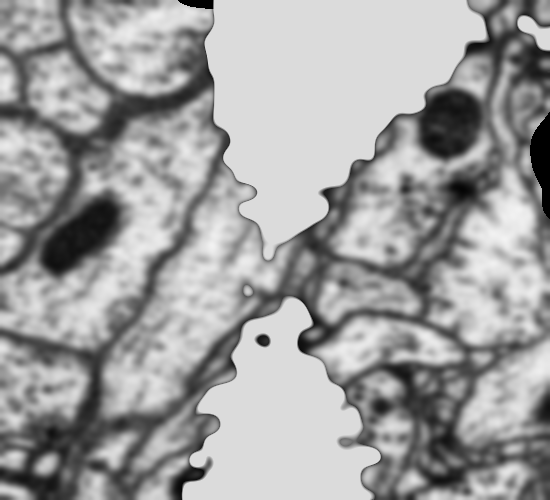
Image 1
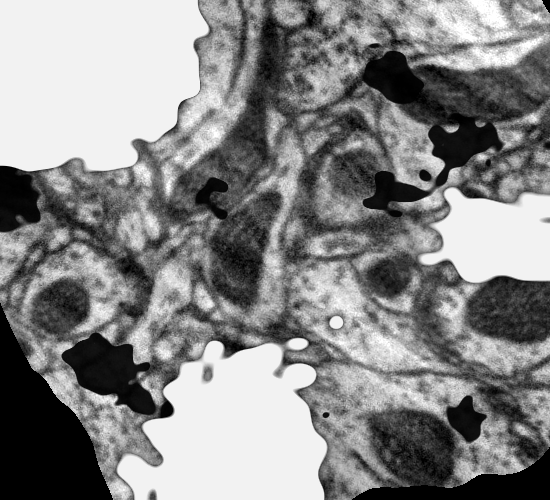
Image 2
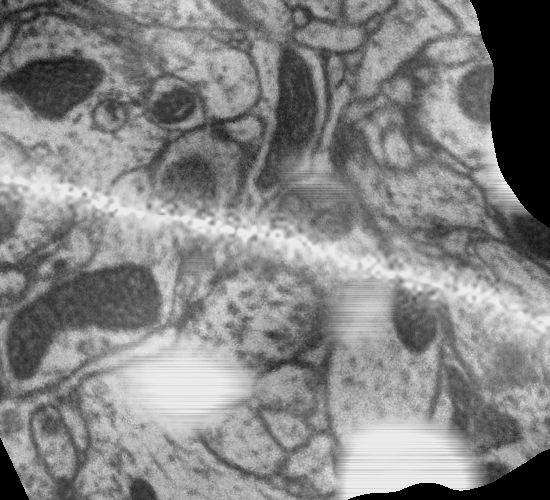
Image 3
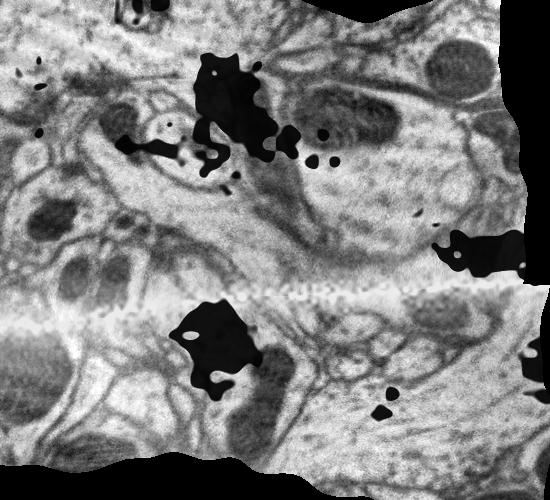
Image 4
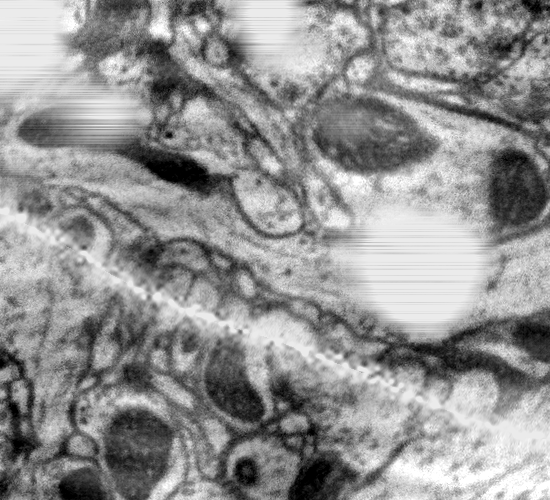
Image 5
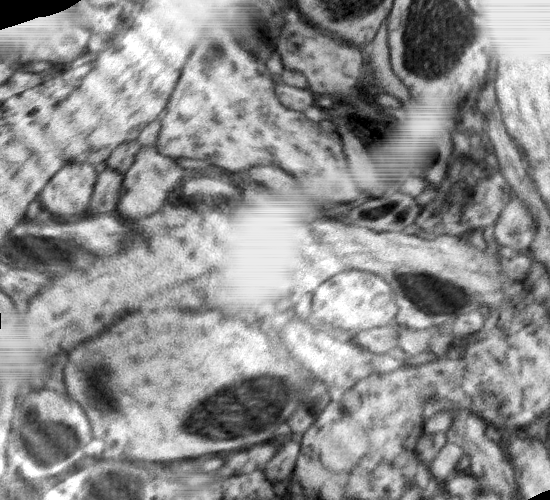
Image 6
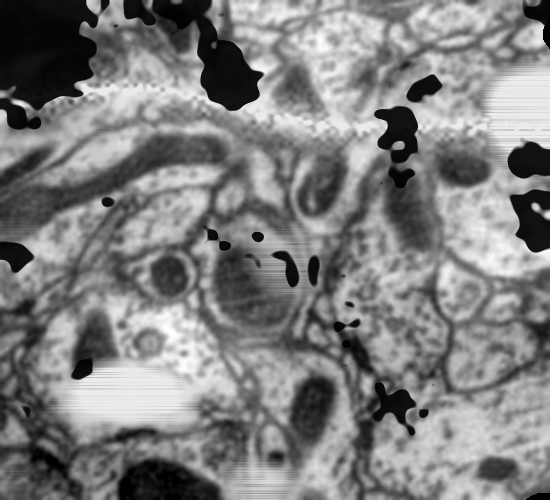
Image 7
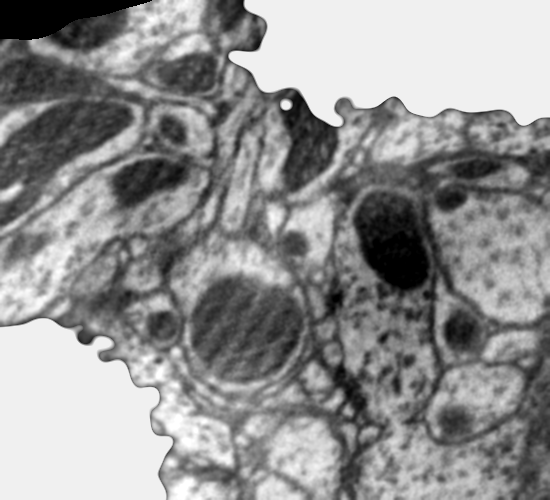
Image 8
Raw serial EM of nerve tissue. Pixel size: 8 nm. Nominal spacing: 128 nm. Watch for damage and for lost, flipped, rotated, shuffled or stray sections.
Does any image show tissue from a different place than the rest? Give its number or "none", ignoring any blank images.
1

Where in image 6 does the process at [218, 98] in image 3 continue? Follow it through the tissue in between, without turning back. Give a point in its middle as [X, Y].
[471, 195]

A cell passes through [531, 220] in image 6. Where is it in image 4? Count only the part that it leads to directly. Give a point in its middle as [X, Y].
[31, 156]

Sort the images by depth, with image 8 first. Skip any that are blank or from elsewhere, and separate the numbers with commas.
8, 7, 3, 2, 4, 6, 5

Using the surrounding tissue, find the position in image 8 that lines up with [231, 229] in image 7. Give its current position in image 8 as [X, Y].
[225, 275]

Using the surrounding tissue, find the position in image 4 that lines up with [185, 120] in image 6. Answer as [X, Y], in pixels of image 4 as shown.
[293, 377]

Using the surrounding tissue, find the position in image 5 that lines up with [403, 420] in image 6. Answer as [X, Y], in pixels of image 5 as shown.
[243, 65]

